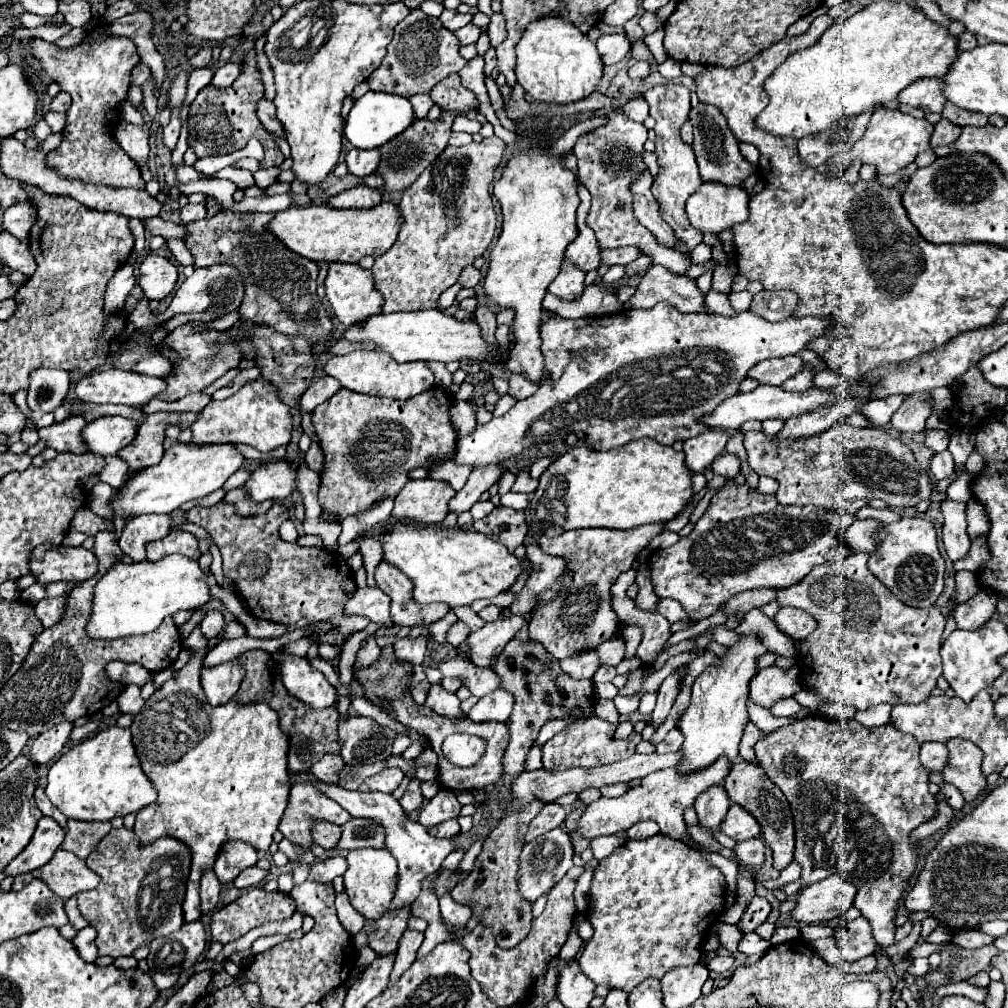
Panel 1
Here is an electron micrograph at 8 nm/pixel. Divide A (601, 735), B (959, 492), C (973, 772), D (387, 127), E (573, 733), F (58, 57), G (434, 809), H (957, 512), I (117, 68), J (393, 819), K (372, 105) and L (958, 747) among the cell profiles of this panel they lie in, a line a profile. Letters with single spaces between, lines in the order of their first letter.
A E
B
C L
D K
F I
G
H
J

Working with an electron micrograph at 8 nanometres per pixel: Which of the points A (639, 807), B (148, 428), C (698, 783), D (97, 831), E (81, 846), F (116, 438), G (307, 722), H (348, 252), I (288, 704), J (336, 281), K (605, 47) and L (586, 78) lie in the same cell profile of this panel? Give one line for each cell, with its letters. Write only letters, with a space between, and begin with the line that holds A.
A C
B
D E
F
G I
H
J
K
L

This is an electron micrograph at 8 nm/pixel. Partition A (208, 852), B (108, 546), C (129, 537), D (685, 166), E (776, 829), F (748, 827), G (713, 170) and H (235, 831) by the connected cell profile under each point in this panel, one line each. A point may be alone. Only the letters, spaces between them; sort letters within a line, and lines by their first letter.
A H
B
C
D
E
F
G

